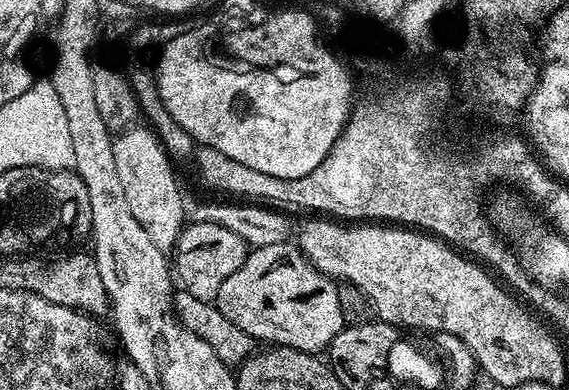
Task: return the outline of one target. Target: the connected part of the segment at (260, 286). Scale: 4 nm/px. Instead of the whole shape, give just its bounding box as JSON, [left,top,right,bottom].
[213,241,345,352]

